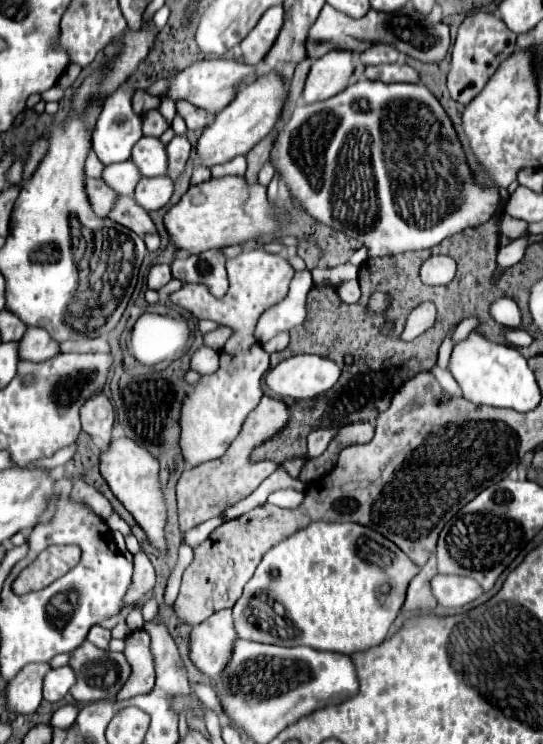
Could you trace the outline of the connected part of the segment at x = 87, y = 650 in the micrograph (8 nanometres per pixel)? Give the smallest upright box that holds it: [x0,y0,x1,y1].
[69,641,131,703]

